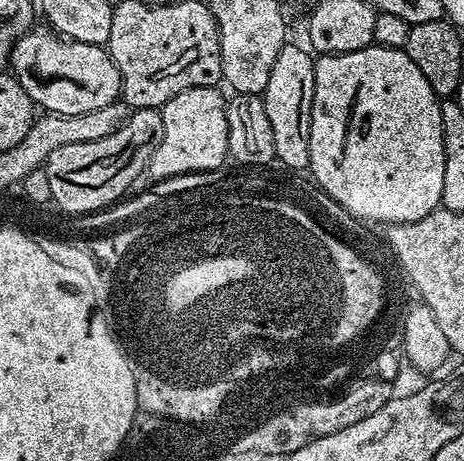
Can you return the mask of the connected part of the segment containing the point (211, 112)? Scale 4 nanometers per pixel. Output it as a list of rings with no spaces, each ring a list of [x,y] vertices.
[[[216,87],[183,90],[183,94],[175,94],[171,102],[159,109],[163,118],[163,142],[159,142],[147,165],[147,176],[155,180],[153,182],[189,173],[213,172],[226,163],[229,156],[227,100],[217,91]]]

